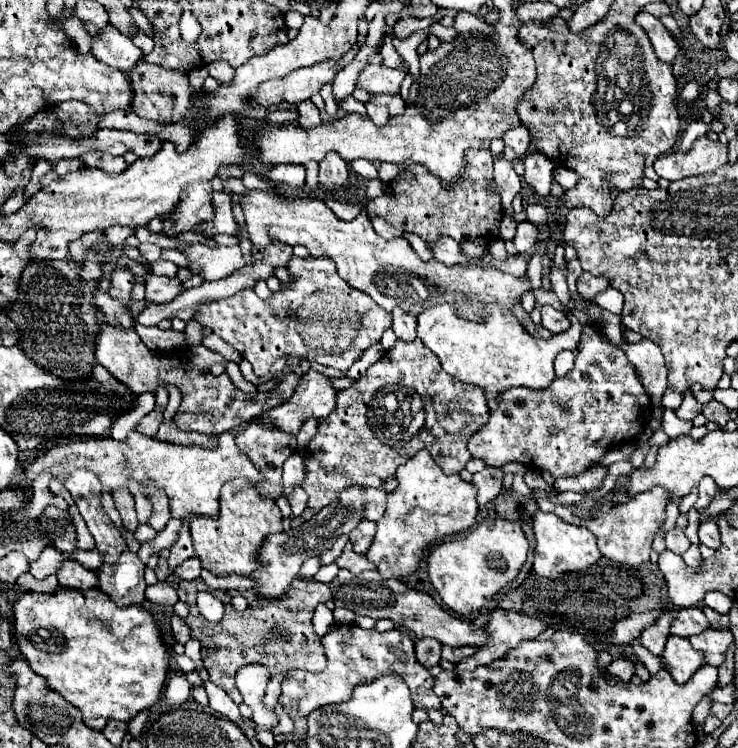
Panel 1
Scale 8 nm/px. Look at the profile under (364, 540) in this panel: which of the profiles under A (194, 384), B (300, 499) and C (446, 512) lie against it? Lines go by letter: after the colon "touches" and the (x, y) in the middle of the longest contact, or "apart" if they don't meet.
A: apart
B: apart
C: touches (373, 539)

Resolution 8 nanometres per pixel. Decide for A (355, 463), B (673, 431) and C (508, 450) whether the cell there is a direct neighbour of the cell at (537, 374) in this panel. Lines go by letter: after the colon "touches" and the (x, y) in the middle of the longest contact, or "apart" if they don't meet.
A: touches (452, 375)
B: apart
C: touches (521, 385)

